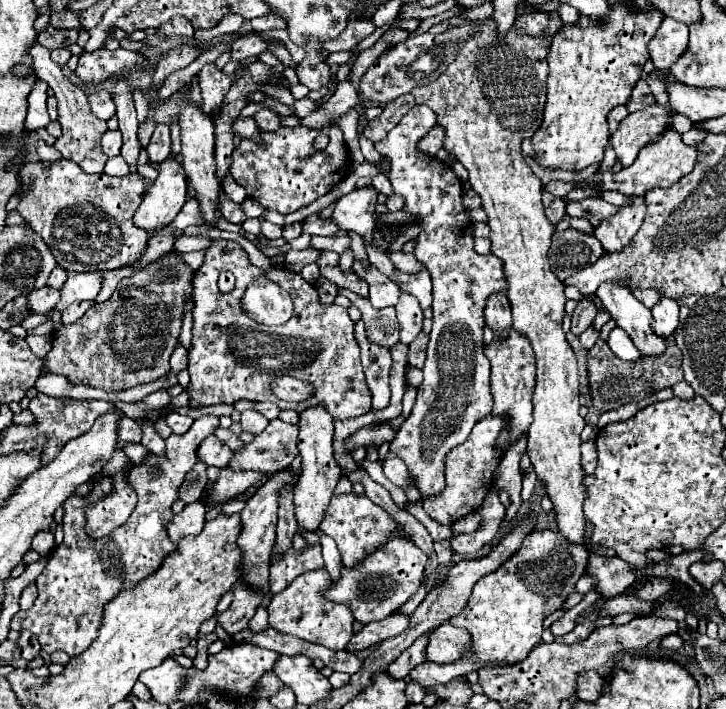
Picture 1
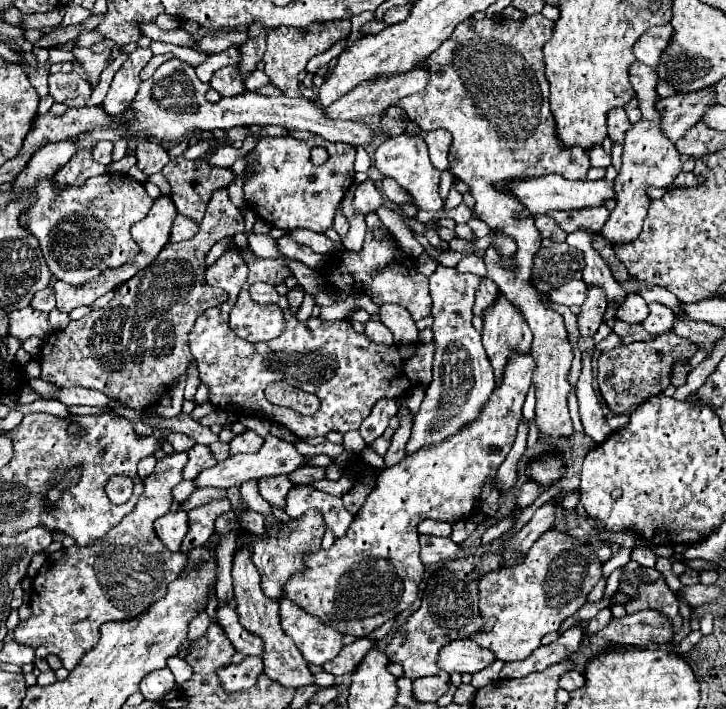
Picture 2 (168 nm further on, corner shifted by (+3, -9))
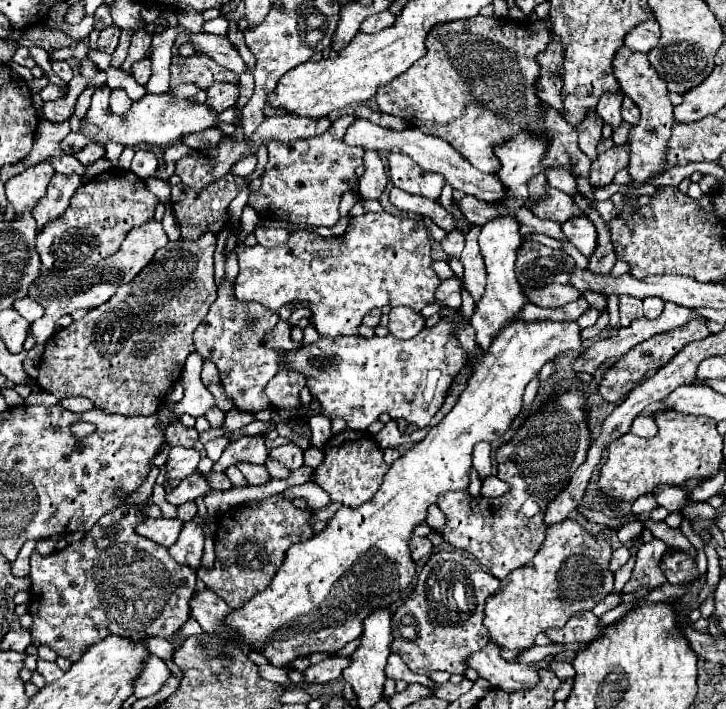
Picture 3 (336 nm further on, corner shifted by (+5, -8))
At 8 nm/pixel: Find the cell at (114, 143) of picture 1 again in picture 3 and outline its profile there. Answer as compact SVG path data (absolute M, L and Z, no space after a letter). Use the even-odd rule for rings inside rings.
M89 144L87 148L83 148L79 154L77 154L77 160L81 164L93 164L95 160L99 160L103 156L105 148L103 146L97 146L97 144Z

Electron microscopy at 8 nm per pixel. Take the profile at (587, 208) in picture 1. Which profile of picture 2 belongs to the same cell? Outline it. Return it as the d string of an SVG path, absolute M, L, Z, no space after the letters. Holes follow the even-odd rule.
M599 205L595 209L571 209L547 215L551 215L565 233L573 233L579 229L591 229L591 233L599 233L609 217L609 211L605 205Z

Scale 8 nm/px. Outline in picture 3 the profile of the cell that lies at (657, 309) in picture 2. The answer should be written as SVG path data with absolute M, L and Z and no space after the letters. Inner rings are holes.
M645 298L643 300L643 310L645 310L645 318L657 318L661 312L663 312L663 300L657 300L657 298Z

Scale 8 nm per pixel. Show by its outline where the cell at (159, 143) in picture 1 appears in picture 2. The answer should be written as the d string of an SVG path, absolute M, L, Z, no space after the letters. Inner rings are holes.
M139 141L135 149L135 157L137 157L137 167L147 177L153 173L159 173L169 163L167 151L161 145L151 143L151 141Z

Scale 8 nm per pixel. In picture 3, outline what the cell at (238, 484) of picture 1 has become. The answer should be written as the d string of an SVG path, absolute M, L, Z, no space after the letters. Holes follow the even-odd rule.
M195 520L185 522L179 540L169 548L169 554L179 562L187 564L191 568L201 566L201 556L203 556L203 542L205 542L205 532L203 526L197 524Z

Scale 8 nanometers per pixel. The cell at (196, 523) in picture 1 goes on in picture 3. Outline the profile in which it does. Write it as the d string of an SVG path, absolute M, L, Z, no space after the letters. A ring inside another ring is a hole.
M147 518L137 526L137 532L165 548L173 546L181 534L183 522L177 518Z

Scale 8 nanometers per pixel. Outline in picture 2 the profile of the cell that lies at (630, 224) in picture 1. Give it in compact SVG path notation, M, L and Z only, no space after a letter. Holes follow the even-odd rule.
M635 61L629 69L629 81L635 89L637 101L639 101L639 109L643 113L643 119L637 125L631 125L625 141L623 141L623 167L615 179L615 209L611 211L607 223L603 225L603 237L609 243L627 243L627 241L635 241L641 233L643 227L643 219L647 215L647 203L649 203L649 195L647 195L647 185L671 185L675 181L675 177L681 173L681 157L673 145L673 141L663 133L661 129L661 113L655 109L659 97L657 97L657 73L653 67L643 65L639 61Z

